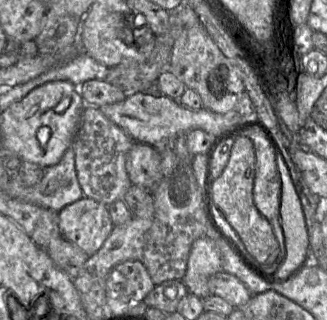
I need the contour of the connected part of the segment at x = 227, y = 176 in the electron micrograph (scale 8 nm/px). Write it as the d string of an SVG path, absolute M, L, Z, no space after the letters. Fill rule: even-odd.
M238 137L234 142L230 157L222 174L210 184L210 199L227 223L236 231L239 246L265 271L275 266L280 248L271 224L257 210L253 201L255 179L255 149L252 141Z

